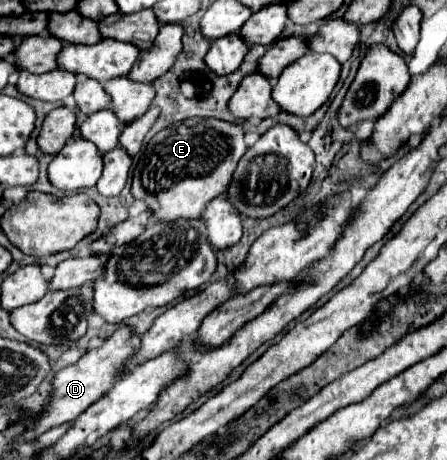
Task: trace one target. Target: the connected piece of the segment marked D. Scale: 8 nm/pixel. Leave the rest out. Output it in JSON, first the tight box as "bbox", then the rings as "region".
{"bbox":[21,326,135,440],"region":[[[121,326],[111,338],[105,340],[105,344],[101,348],[87,350],[87,354],[77,364],[67,366],[61,372],[57,372],[53,378],[53,398],[51,398],[49,408],[45,410],[45,414],[41,414],[37,418],[35,426],[31,430],[27,430],[21,440],[35,438],[53,426],[75,420],[81,412],[85,412],[91,404],[95,404],[101,396],[105,396],[115,386],[115,382],[121,380],[121,376],[125,372],[125,364],[129,362],[129,358],[135,352],[133,338],[135,338],[135,330],[131,326]]]}

